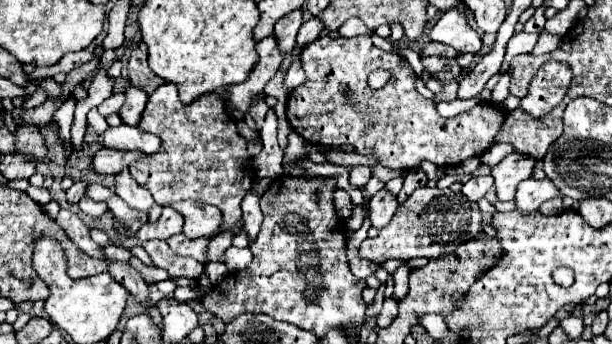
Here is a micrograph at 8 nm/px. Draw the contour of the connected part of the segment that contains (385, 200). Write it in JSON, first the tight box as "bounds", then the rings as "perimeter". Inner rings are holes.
{"bounds":[368,191,398,227],"perimeter":[[[378,191],[370,201],[368,201],[368,209],[370,209],[370,221],[372,227],[386,227],[386,223],[390,223],[390,219],[394,217],[398,207],[396,195],[388,193],[388,191]]]}

